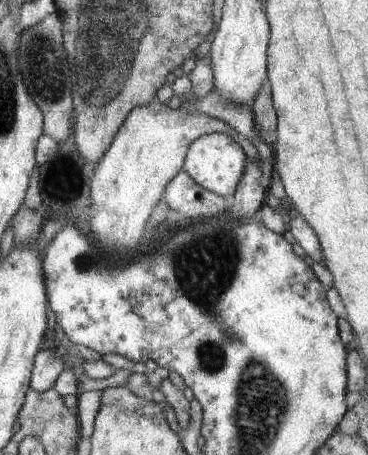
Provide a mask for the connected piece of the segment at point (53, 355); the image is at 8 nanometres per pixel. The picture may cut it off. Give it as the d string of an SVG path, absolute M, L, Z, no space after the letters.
M40 349L33 362L30 388L40 392L52 389L60 373L68 366L61 350Z

